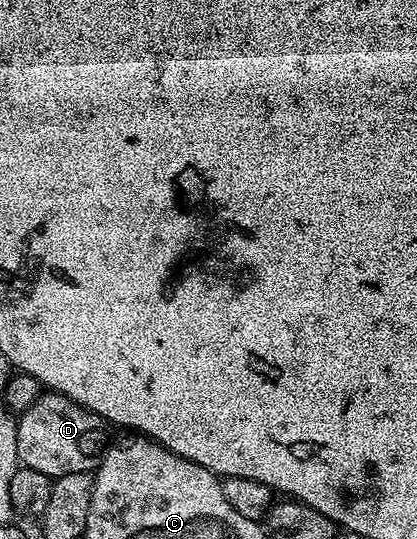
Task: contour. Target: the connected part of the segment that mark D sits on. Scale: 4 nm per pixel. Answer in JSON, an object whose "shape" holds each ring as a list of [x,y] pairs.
{"shape":[[[40,393],[35,403],[18,415],[17,421],[20,463],[33,468],[33,472],[45,472],[53,480],[69,476],[69,472],[94,472],[109,445],[103,419],[63,394]]]}

